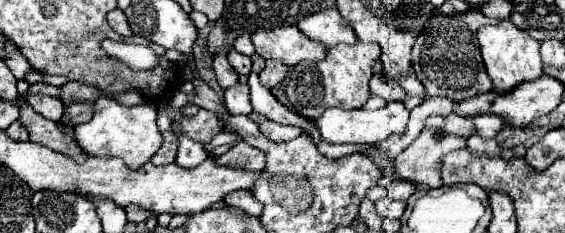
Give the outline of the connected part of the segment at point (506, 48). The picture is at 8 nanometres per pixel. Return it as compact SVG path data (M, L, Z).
M500 20L498 24L480 26L476 32L482 60L486 72L494 84L494 92L510 92L520 82L536 80L542 76L542 62L540 62L540 42L534 40L526 30L518 30L510 20Z

